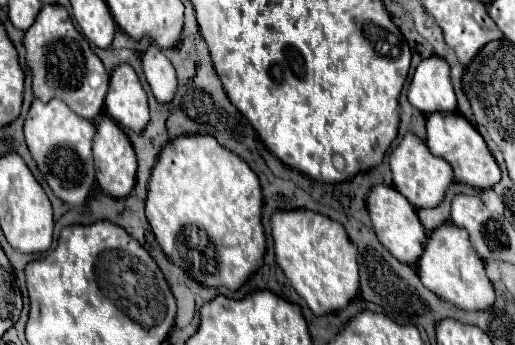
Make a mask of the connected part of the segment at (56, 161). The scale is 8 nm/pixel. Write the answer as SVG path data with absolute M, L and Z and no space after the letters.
M33 100L23 134L25 144L53 194L61 202L79 210L85 204L95 180L95 166L91 154L95 124L77 116L71 108L67 108L67 104L63 104L63 100L51 100L47 104L43 104L41 100Z

